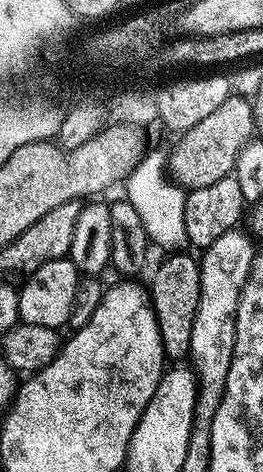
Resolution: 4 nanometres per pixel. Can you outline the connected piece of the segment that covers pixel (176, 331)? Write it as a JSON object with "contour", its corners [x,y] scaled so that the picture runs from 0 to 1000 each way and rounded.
{"contour":[[[669,532],[650,540],[627,542],[639,544],[608,564],[593,570],[593,581],[578,587],[578,604],[570,602],[570,619],[578,623],[578,655],[593,663],[593,682],[601,684],[601,701],[608,703],[608,716],[616,718],[616,735],[624,737],[624,754],[643,767],[684,769],[684,765],[711,758],[722,750],[722,710],[738,710],[738,667],[753,667],[753,633],[760,631],[760,555],[738,542],[726,544],[726,534],[715,532]]]}

